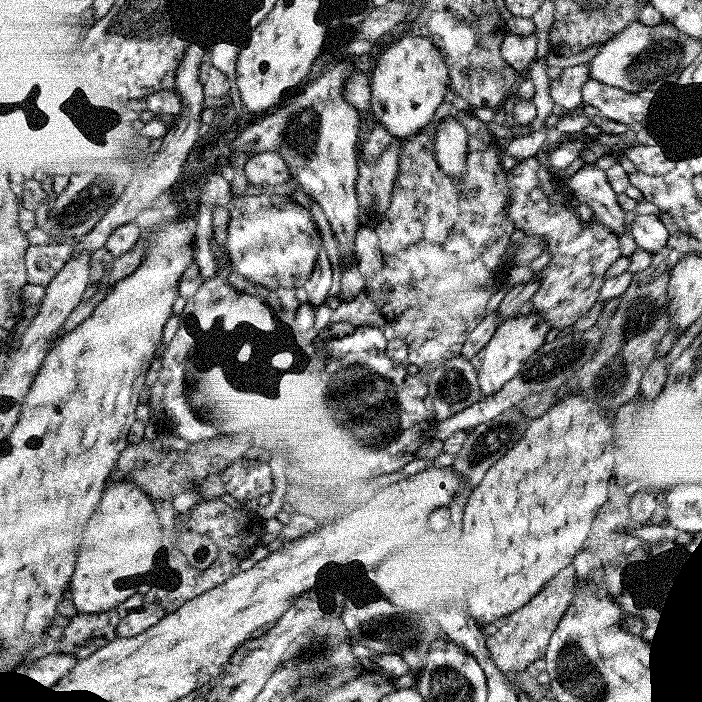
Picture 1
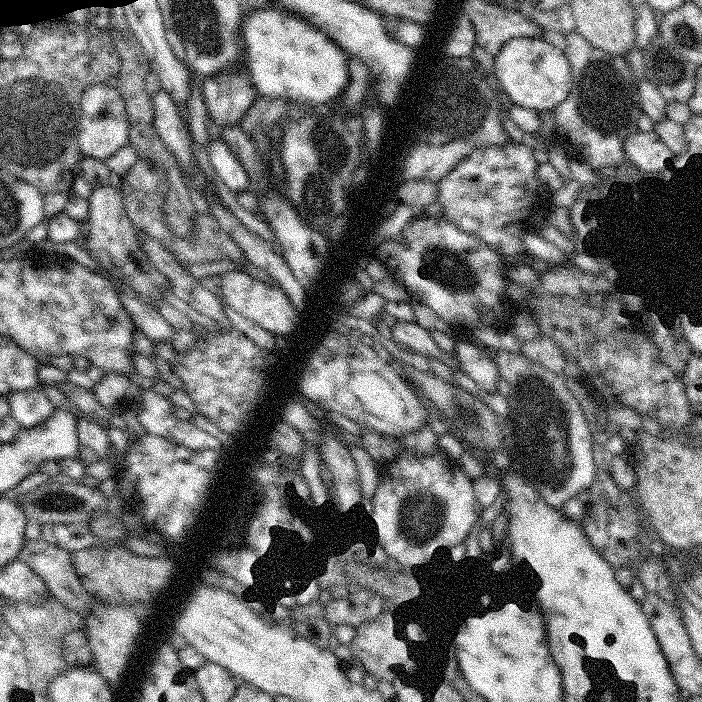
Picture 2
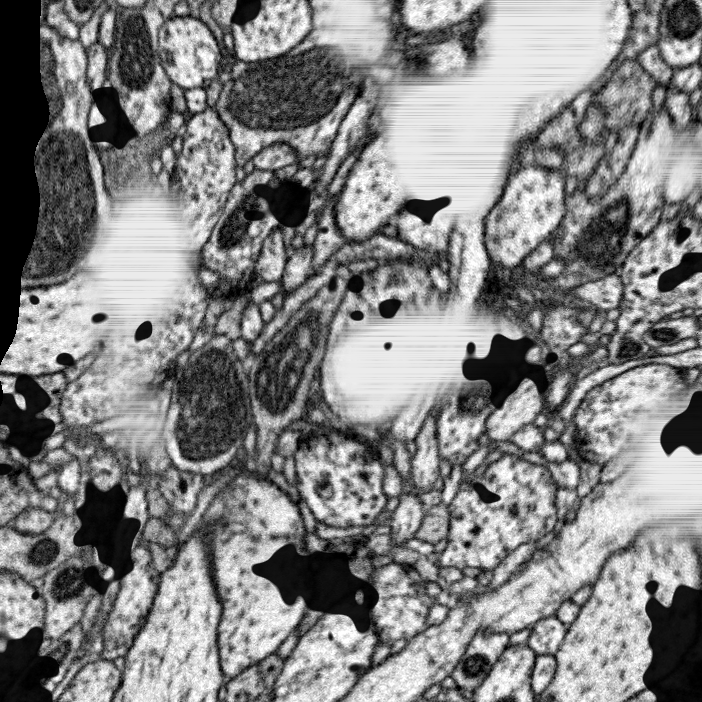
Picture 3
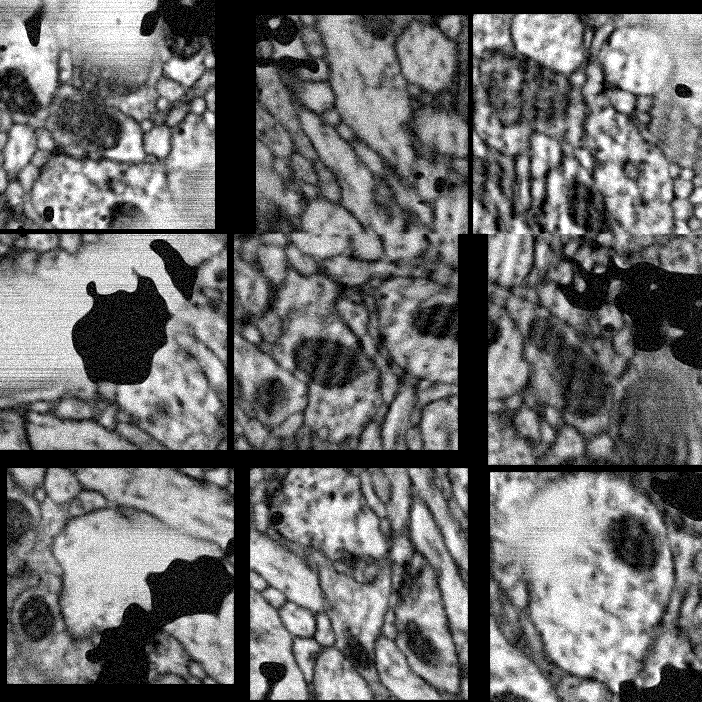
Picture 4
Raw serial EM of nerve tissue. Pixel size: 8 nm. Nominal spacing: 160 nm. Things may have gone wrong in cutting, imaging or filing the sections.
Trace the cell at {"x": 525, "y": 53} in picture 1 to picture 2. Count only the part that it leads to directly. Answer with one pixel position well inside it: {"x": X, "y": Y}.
{"x": 115, "y": 251}

